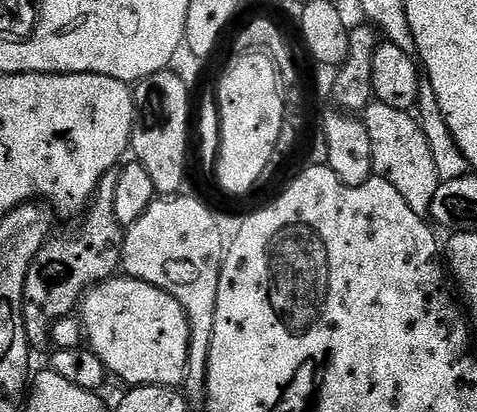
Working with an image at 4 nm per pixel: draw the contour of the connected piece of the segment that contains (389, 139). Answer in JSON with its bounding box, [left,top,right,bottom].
[362,101,441,216]

